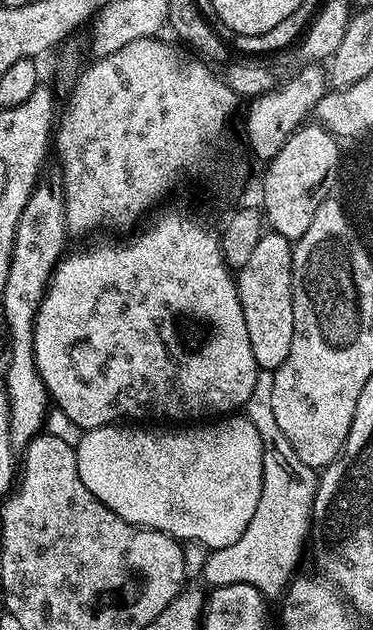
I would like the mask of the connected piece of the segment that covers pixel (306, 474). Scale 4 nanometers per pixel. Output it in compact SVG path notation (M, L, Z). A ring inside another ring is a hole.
M259 370L258 379L256 380L256 388L252 388L252 396L248 396L244 407L245 417L252 420L252 424L256 424L256 432L260 432L260 444L264 448L264 476L262 477L262 491L260 492L260 504L256 504L256 516L252 516L248 528L244 532L244 536L240 536L240 540L236 540L236 544L228 544L228 548L220 548L219 550L209 551L205 556L206 563L202 566L202 578L207 582L207 587L213 588L223 586L224 584L248 584L252 588L256 588L267 596L273 594L281 595L286 587L290 585L291 578L295 577L296 571L299 569L298 561L302 558L302 549L305 551L308 546L308 539L312 534L312 519L314 517L314 497L316 496L316 488L318 487L318 474L308 464L304 464L304 460L300 460L300 456L296 456L296 452L292 452L292 444L288 444L288 436L284 436L284 432L280 432L280 424L276 424L276 415L272 409L272 384L274 383L274 375L269 370Z

